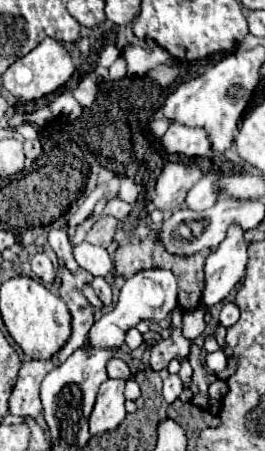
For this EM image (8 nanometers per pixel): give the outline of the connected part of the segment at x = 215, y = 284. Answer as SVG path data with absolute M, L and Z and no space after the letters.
M231 226L227 238L205 260L203 304L215 306L225 300L231 290L245 278L247 262L249 256L247 244L243 240L243 230L239 226Z

